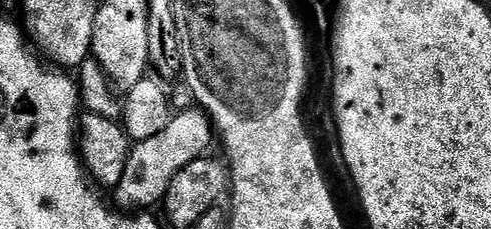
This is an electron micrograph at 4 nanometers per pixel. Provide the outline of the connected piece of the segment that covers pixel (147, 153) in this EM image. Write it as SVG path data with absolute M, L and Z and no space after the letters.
M197 107L174 112L173 118L167 123L167 127L163 127L163 131L159 131L159 135L136 142L130 148L123 179L119 179L115 190L116 204L125 211L149 211L152 210L152 205L160 206L167 195L167 187L171 187L171 179L175 179L175 175L183 171L187 163L195 163L195 159L206 156L210 152L209 144L212 141L215 141L215 129L208 113Z

